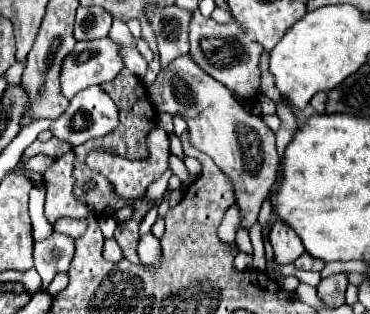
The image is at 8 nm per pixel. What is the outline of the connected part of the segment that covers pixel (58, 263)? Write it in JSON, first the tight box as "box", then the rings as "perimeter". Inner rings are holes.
{"box":[35,232,75,292],"perimeter":[[[53,232],[47,240],[35,242],[35,268],[41,274],[41,292],[45,292],[57,272],[67,272],[75,254],[75,238]]]}

